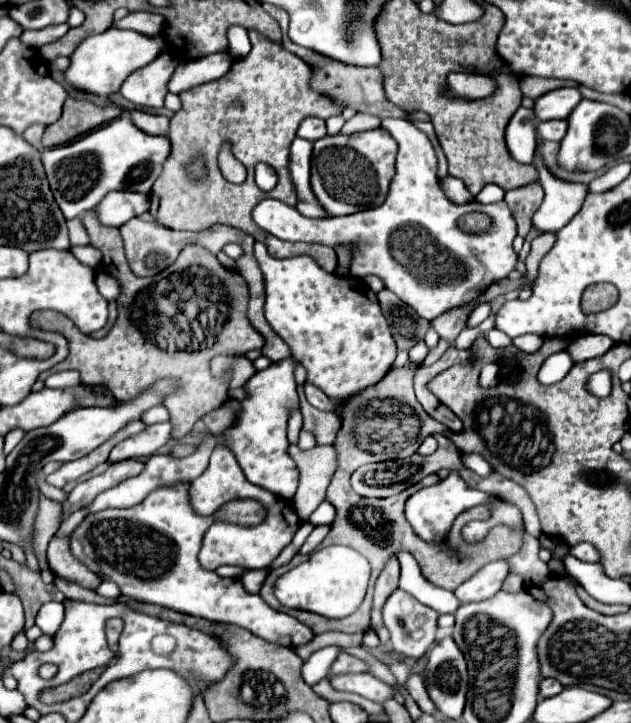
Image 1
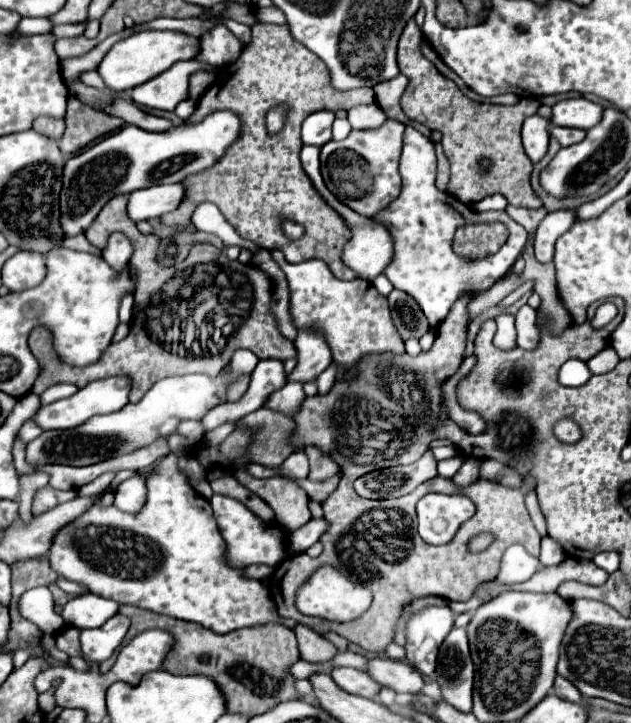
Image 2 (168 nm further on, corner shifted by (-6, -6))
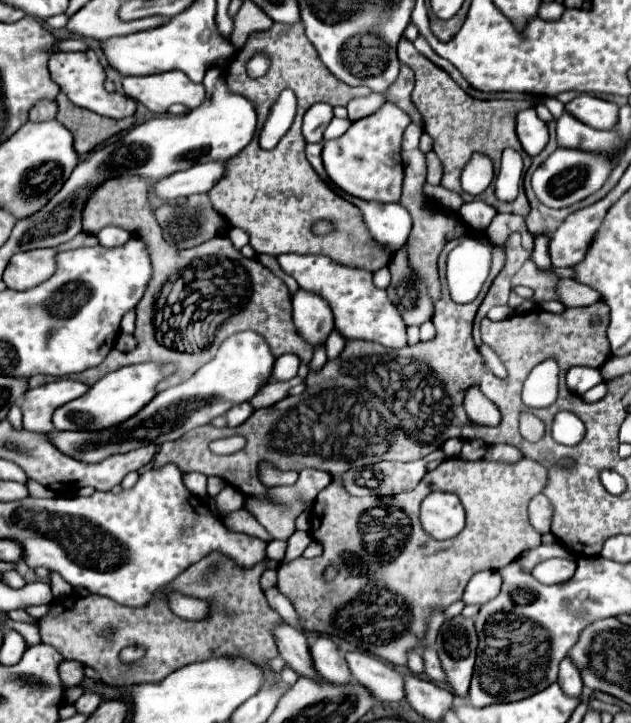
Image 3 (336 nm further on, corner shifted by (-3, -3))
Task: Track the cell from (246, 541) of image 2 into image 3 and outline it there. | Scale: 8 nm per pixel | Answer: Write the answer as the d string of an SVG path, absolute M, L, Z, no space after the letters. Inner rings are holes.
M227 484L227 486L213 498L213 502L215 502L217 512L223 514L223 516L227 516L227 514L243 508L243 494L241 494L235 486L229 486L229 484Z

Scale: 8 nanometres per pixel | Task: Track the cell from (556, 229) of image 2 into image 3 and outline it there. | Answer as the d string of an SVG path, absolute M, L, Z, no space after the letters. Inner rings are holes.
M541 234L541 238L535 238L535 250L531 254L531 260L537 264L539 270L547 270L551 266L551 258L549 258L549 240Z

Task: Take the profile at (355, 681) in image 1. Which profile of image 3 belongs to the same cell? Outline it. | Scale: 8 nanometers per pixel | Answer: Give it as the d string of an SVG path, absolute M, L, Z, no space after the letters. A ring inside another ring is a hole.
M313 638L311 640L311 656L315 662L315 670L333 684L351 684L355 682L353 674L349 674L349 666L345 656L329 638Z

